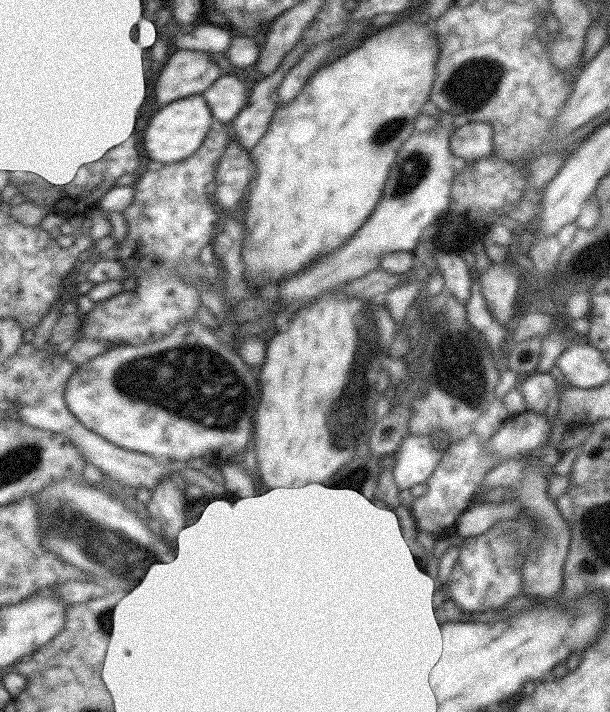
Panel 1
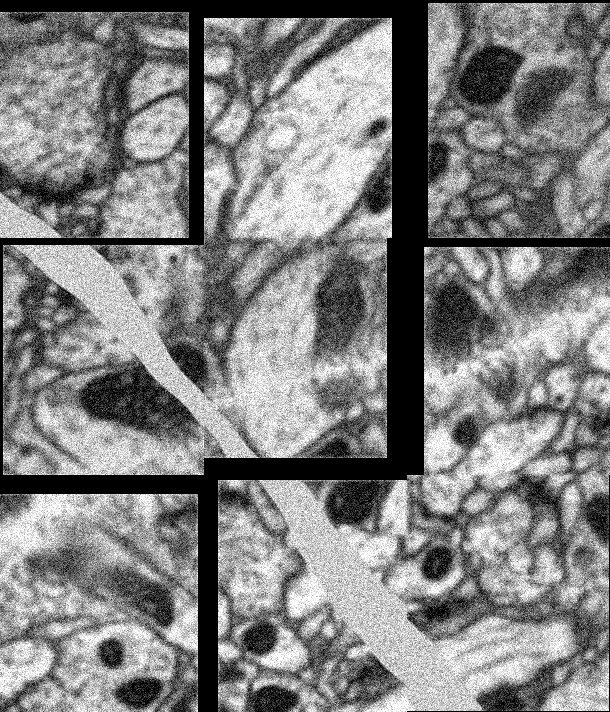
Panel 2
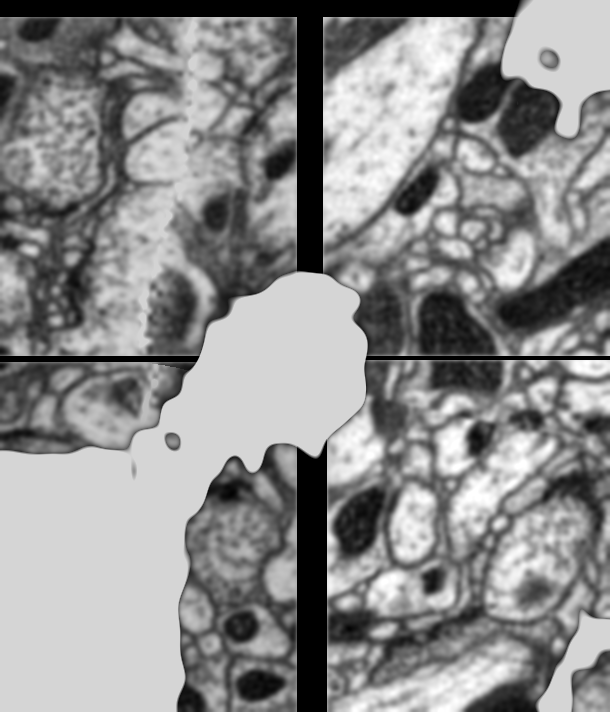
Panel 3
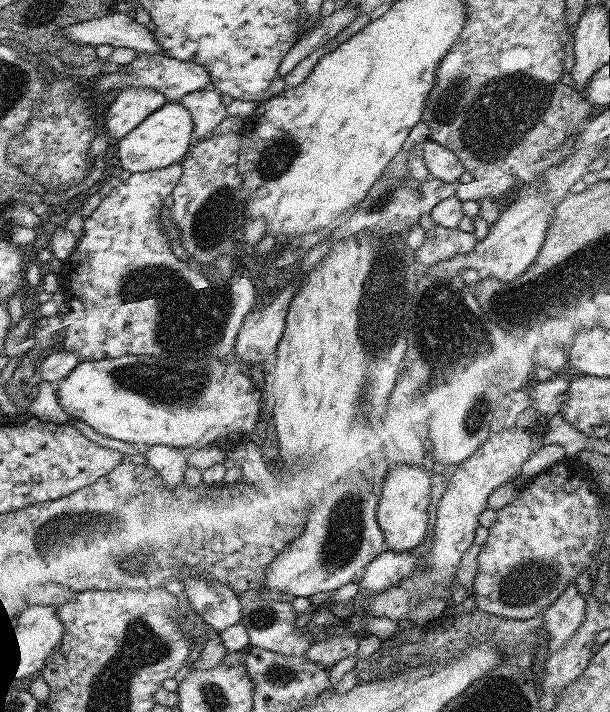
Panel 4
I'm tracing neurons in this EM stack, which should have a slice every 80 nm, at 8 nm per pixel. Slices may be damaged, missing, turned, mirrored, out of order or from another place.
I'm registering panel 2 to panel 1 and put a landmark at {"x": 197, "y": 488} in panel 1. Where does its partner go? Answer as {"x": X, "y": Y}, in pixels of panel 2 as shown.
{"x": 178, "y": 506}

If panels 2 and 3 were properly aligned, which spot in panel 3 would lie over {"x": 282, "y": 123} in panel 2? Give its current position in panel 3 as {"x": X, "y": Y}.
{"x": 284, "y": 125}

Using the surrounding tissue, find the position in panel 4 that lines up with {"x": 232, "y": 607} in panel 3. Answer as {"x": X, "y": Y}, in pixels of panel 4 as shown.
{"x": 254, "y": 596}

